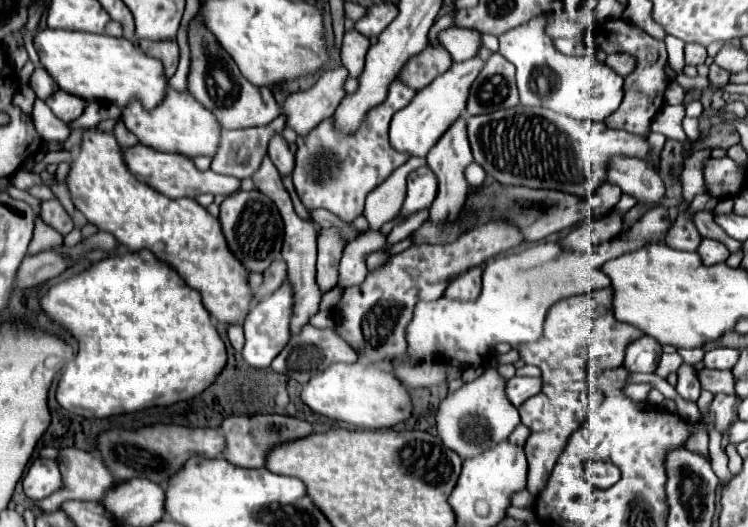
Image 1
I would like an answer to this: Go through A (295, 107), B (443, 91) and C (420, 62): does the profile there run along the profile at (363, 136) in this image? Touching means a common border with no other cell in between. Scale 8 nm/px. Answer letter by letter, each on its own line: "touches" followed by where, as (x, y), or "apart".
A: touches (315, 126)
B: touches (389, 128)
C: touches (406, 84)

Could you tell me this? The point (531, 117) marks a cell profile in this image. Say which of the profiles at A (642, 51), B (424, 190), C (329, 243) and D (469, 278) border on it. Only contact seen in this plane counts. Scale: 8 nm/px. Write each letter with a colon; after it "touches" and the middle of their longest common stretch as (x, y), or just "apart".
A: touches (623, 130)
B: apart
C: apart
D: apart

